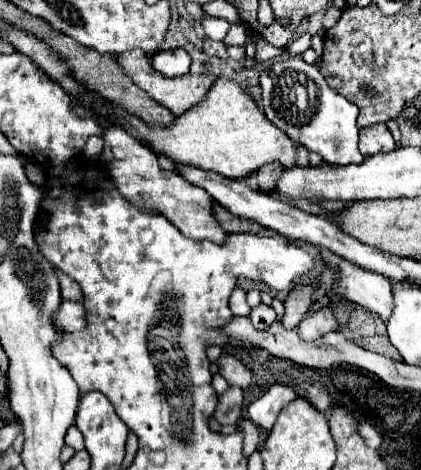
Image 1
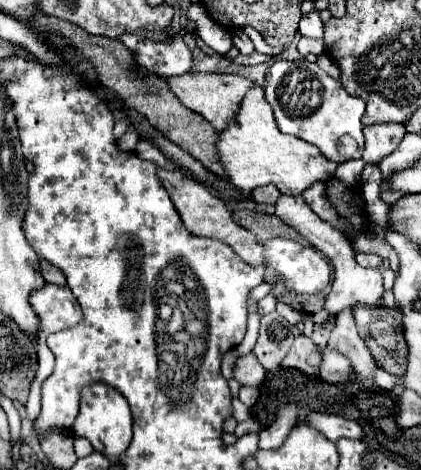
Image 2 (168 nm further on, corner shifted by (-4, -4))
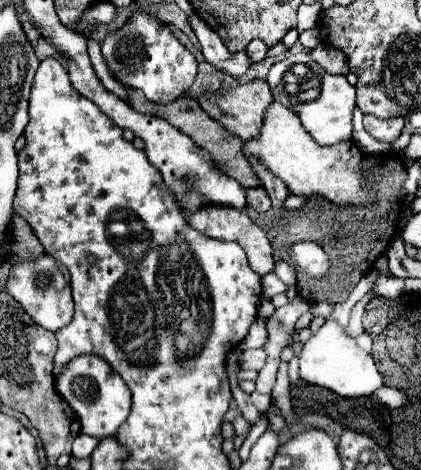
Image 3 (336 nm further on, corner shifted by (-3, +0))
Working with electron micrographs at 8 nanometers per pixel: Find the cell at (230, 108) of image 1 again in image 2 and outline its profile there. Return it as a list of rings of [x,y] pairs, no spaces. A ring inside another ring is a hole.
[[[252,85],[246,91],[236,117],[218,133],[216,151],[230,183],[248,193],[260,185],[274,183],[284,195],[300,195],[312,183],[328,181],[336,171],[336,163],[328,161],[314,145],[280,133],[272,117],[272,109],[264,99],[264,91],[258,85]]]

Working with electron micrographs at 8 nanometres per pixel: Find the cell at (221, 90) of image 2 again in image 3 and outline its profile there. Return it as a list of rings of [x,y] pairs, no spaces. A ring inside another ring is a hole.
[[[253,79],[245,85],[239,85],[237,89],[231,89],[227,93],[221,93],[221,95],[211,95],[211,93],[203,93],[199,97],[199,105],[215,119],[219,121],[227,131],[235,133],[237,137],[241,137],[243,141],[249,141],[249,139],[255,139],[259,133],[261,133],[261,125],[263,125],[263,117],[265,117],[265,111],[269,109],[269,105],[273,103],[273,93],[267,85],[267,81],[263,79]]]

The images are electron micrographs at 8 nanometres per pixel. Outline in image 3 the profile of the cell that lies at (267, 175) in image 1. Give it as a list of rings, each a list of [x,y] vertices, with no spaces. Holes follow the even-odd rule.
[[[263,187],[247,189],[247,205],[253,207],[255,211],[263,213],[263,211],[271,209],[271,199],[269,199],[269,195],[267,195],[267,191]]]

